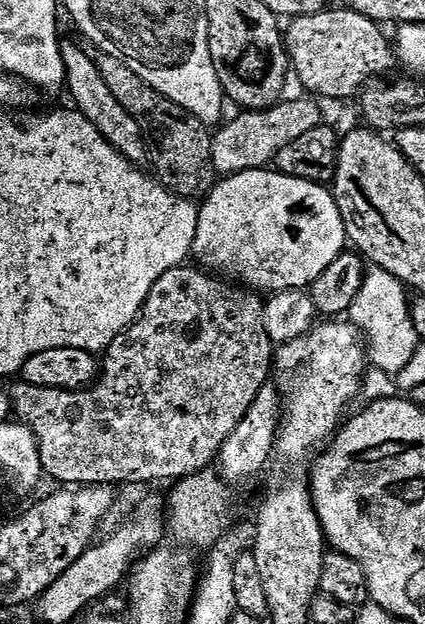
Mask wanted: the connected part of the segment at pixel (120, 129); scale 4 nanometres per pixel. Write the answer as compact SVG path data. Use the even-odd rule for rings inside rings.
M64 41L60 48L60 56L63 61L63 82L67 90L71 93L74 109L101 132L101 136L118 152L121 157L127 159L132 164L142 163L147 157L147 147L143 145L143 137L137 128L137 124L121 104L109 92L105 80L101 76L99 69L95 66L95 61L91 56L87 56L79 47L73 43Z

